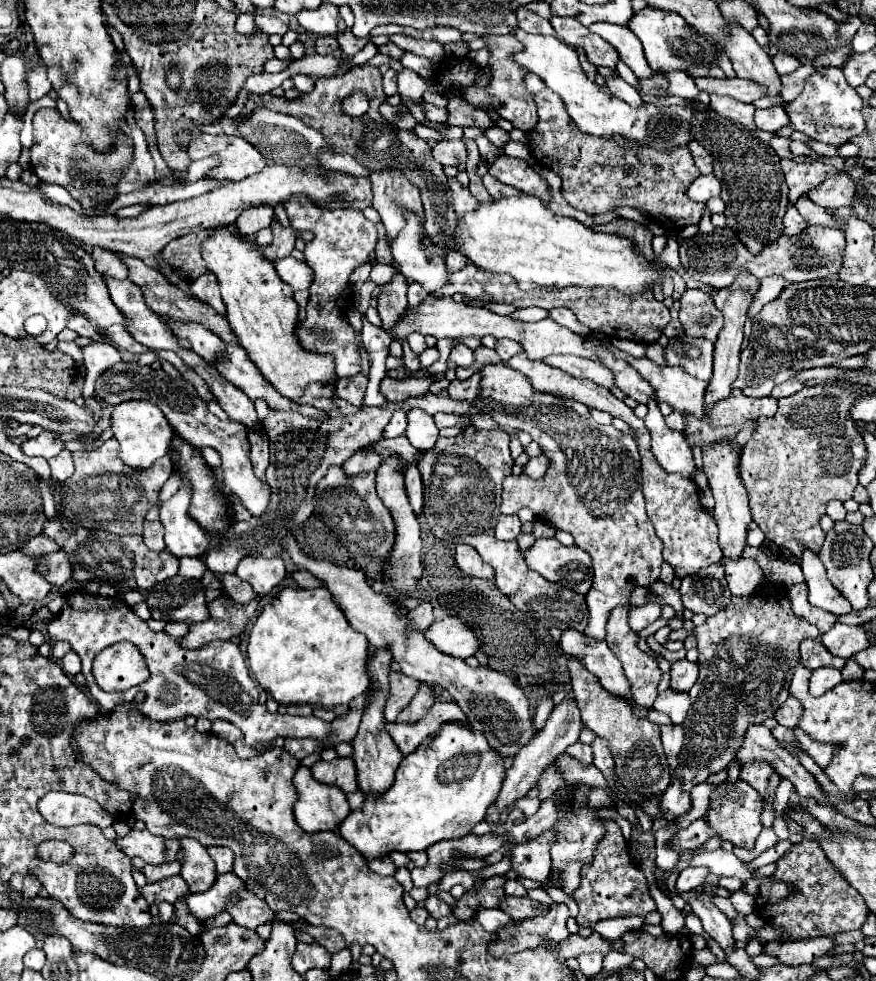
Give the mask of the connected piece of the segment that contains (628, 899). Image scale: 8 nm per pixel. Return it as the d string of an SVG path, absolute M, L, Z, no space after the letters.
M607 821L607 835L595 849L595 861L589 867L583 867L581 885L575 891L573 899L579 905L577 923L585 927L607 917L621 917L621 915L645 917L647 913L655 911L655 903L647 891L647 881L643 877L643 871L633 863L629 847L625 845L625 839L617 823Z

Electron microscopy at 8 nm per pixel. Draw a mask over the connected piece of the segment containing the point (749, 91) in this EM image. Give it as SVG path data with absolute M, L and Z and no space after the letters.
M695 77L695 83L699 89L707 93L727 95L743 103L753 103L759 97L767 95L767 87L761 83L749 81L749 79L713 79L713 77Z

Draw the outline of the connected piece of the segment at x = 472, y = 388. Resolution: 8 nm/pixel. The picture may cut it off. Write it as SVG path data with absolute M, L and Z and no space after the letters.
M473 375L467 381L459 381L459 379L451 381L447 393L453 401L469 401L471 403L475 393L479 393L479 375Z

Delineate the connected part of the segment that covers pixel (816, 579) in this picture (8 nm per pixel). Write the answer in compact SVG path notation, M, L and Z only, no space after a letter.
M803 551L801 555L801 569L805 575L805 583L809 587L809 603L825 609L833 615L845 615L851 613L851 603L843 597L843 593L827 579L825 567L819 561L819 557L813 551Z

